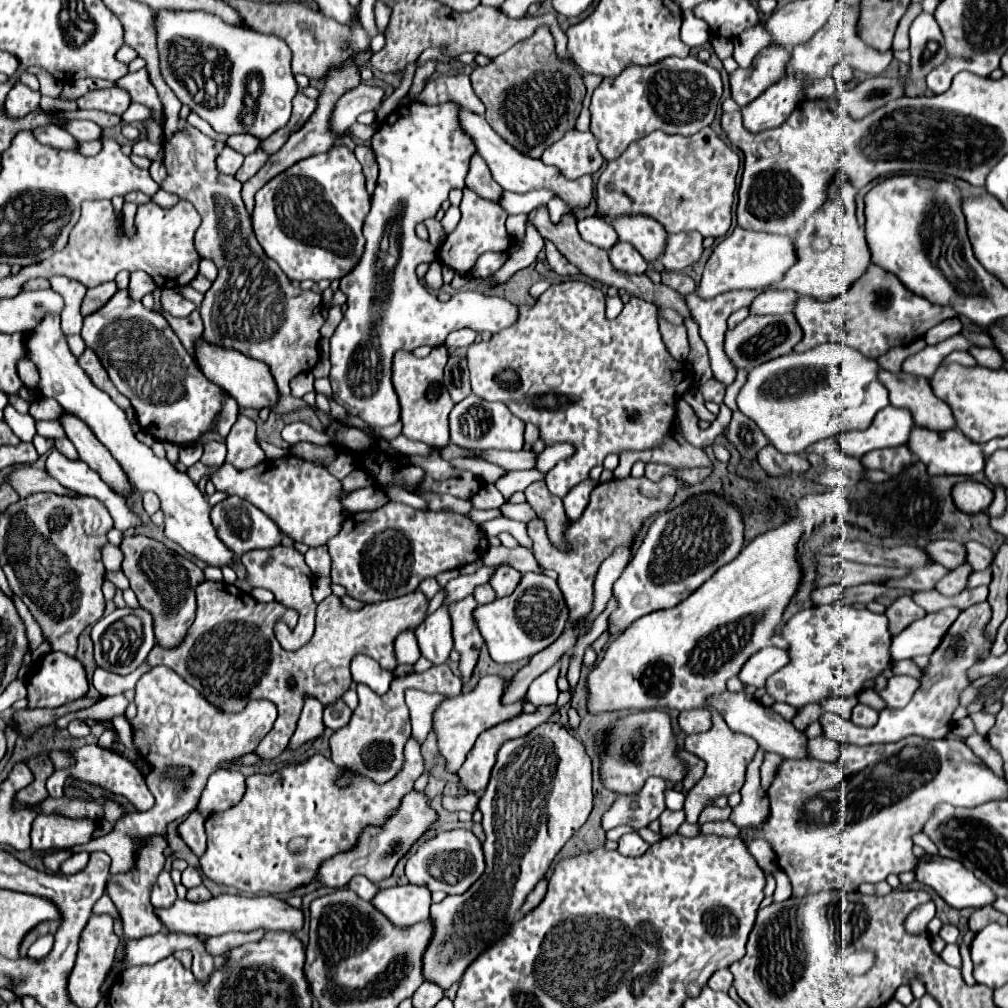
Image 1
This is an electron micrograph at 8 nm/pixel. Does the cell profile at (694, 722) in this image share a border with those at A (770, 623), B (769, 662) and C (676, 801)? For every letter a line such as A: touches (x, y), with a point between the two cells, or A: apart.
A: touches (693, 707)
B: apart
C: apart

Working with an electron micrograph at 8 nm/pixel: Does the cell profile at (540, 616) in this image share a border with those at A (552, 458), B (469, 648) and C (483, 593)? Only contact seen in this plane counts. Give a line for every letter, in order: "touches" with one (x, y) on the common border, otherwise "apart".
A: apart
B: touches (477, 624)
C: touches (487, 603)

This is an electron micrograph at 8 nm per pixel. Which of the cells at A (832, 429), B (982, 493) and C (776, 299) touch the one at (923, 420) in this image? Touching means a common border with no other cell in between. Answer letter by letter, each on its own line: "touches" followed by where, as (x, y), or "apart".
A: touches (884, 386)
B: apart
C: apart

